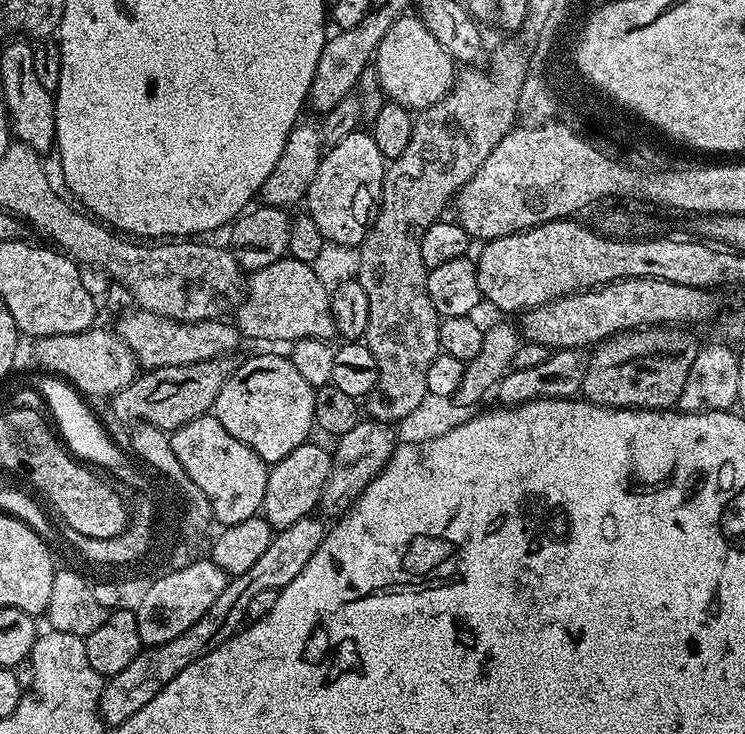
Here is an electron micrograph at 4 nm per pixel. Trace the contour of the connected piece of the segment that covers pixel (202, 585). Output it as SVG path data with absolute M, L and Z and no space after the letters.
M201 558L185 569L151 581L145 587L145 597L134 608L141 645L170 642L170 638L178 638L182 630L190 630L190 626L194 626L194 622L214 606L214 598L222 594L229 579L211 558Z

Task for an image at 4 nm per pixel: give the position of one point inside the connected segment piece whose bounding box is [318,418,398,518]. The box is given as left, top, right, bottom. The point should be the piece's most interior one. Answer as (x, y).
(360, 454)

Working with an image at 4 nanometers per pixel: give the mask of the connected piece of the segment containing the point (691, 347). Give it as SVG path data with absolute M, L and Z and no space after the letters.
M647 326L631 334L610 336L591 349L584 366L583 399L603 408L659 408L672 410L680 403L682 386L686 386L686 374L694 366L698 343L687 336L680 326Z

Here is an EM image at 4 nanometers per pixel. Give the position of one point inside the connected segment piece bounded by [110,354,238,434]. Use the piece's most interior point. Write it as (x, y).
(168, 397)

